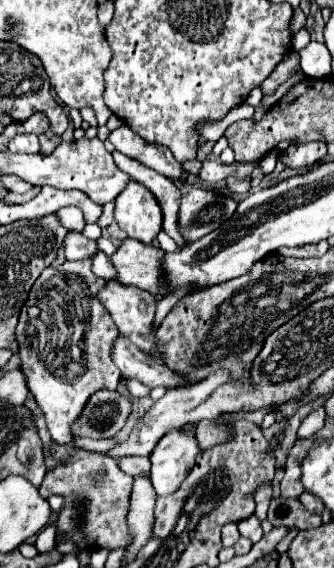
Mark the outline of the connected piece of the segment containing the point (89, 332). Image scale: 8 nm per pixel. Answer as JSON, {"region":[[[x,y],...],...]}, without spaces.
{"region":[[[90,260],[64,262],[56,268],[50,266],[38,276],[32,290],[28,292],[28,298],[20,310],[20,318],[16,324],[16,342],[20,346],[20,370],[26,376],[26,386],[30,394],[44,412],[52,440],[58,444],[72,442],[74,436],[70,432],[70,424],[78,418],[78,412],[82,412],[86,400],[96,390],[116,390],[120,380],[120,372],[110,360],[110,340],[118,336],[118,330],[114,328],[110,314],[102,308],[102,302],[96,296],[98,288],[102,288],[102,278],[92,274]]]}

